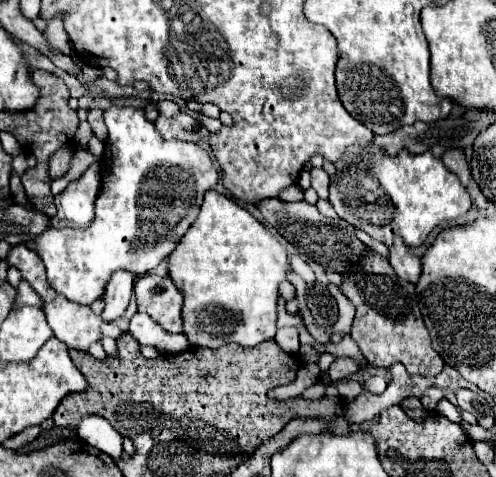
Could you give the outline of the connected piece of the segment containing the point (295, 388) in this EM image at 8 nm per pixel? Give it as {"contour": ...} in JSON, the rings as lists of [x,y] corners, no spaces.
{"contour":[[[304,364],[304,366],[298,370],[298,378],[296,378],[292,384],[274,388],[274,390],[268,392],[268,396],[270,396],[270,398],[276,398],[276,400],[286,400],[286,398],[300,396],[308,386],[316,384],[318,378],[320,378],[318,366],[316,366],[316,364]]]}

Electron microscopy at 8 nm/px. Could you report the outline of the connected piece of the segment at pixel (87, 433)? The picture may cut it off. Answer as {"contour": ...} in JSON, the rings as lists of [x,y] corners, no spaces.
{"contour":[[[84,414],[76,424],[76,434],[90,446],[106,452],[114,460],[122,456],[122,434],[116,432],[108,420],[96,414]]]}

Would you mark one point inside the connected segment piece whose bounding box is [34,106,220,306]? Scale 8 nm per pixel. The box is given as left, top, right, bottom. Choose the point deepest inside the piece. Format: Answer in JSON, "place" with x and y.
{"place":[152,189]}

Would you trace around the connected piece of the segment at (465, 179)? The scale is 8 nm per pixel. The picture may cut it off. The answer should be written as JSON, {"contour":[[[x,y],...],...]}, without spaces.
{"contour":[[[450,150],[450,152],[446,152],[446,156],[442,158],[442,162],[444,162],[444,166],[450,172],[454,172],[460,178],[462,186],[468,188],[468,184],[470,184],[470,170],[468,170],[468,164],[466,164],[464,154],[460,150]]]}

